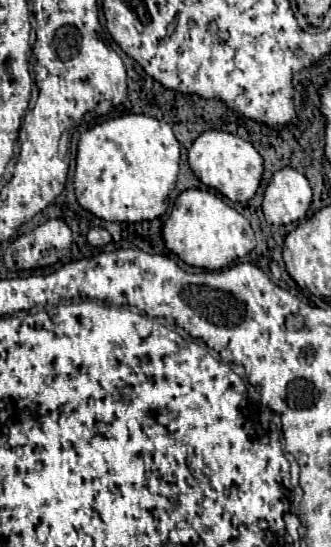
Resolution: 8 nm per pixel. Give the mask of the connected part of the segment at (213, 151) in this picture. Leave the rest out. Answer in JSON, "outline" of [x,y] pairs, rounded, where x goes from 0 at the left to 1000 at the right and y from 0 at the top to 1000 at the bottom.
{"outline":[[[622,239],[568,272],[568,298],[586,320],[628,342],[647,342],[695,367],[749,367],[773,356],[798,313],[798,294],[761,261],[683,243],[683,239]]]}

